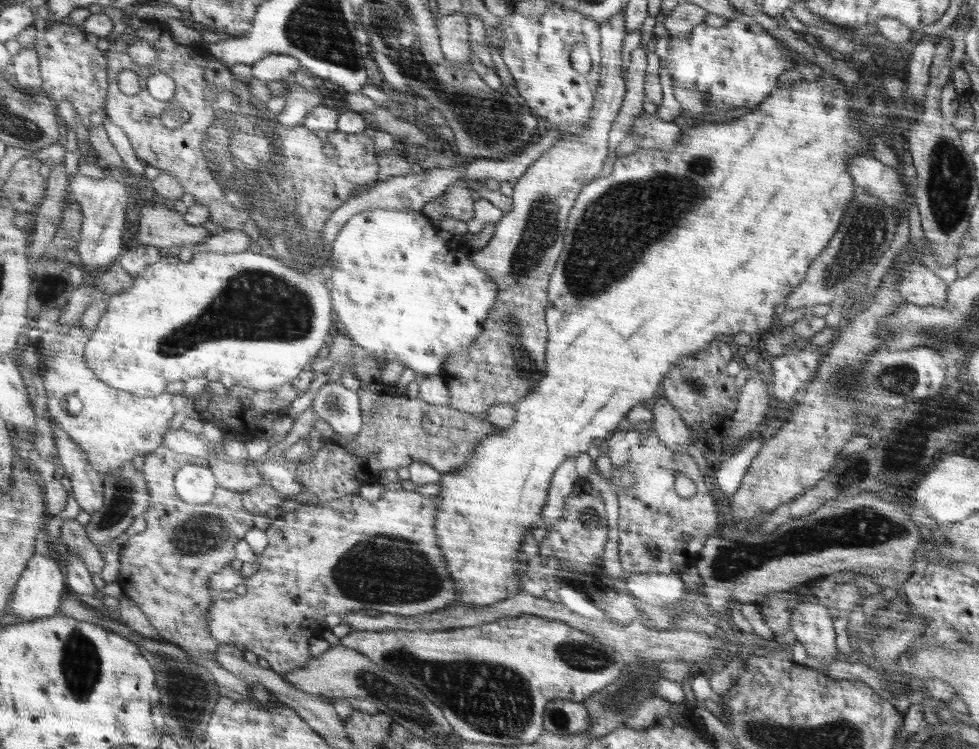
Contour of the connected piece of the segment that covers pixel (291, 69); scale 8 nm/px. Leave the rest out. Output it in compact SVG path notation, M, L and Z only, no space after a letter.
M272 53L270 56L258 60L251 64L252 76L262 82L272 80L289 80L292 79L294 72L302 68L302 64L293 56L288 54Z

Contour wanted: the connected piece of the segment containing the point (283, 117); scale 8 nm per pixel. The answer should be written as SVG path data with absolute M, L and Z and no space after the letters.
M296 86L285 94L284 110L278 115L281 125L296 127L302 125L304 118L318 106L323 104L322 94L318 90L307 91Z

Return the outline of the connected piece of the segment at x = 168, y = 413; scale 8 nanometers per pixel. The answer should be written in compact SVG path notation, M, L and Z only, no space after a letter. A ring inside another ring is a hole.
M78 322L68 333L57 327L35 343L44 354L42 371L50 414L89 454L92 466L105 476L121 472L138 456L146 457L165 444L166 436L175 430L172 420L178 416L178 407L174 403L175 395L170 392L158 397L140 397L105 383L86 361L86 348L92 336ZM70 400L81 400L84 408L74 414Z

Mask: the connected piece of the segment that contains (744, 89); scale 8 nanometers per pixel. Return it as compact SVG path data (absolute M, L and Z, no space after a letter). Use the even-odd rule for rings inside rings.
M740 14L734 20L729 21L720 28L698 24L687 38L671 38L663 23L656 23L653 34L657 37L655 52L659 56L661 74L668 85L673 86L673 94L682 106L684 117L691 118L694 126L705 125L705 113L727 112L737 108L754 110L763 100L769 98L770 92L776 88L776 80L782 72L790 70L790 56L784 50L782 60L782 48L780 44L766 34L761 24L758 24L752 16Z

